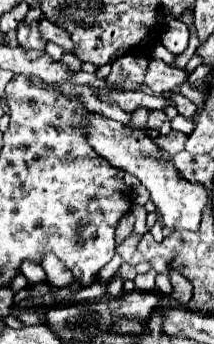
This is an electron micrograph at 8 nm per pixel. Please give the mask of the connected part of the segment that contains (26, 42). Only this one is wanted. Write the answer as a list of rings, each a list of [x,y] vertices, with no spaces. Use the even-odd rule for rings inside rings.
[[[37,23],[25,27],[19,25],[17,27],[17,41],[23,49],[35,49],[35,51],[43,51],[45,49],[45,41],[41,41],[39,31],[37,31]]]

